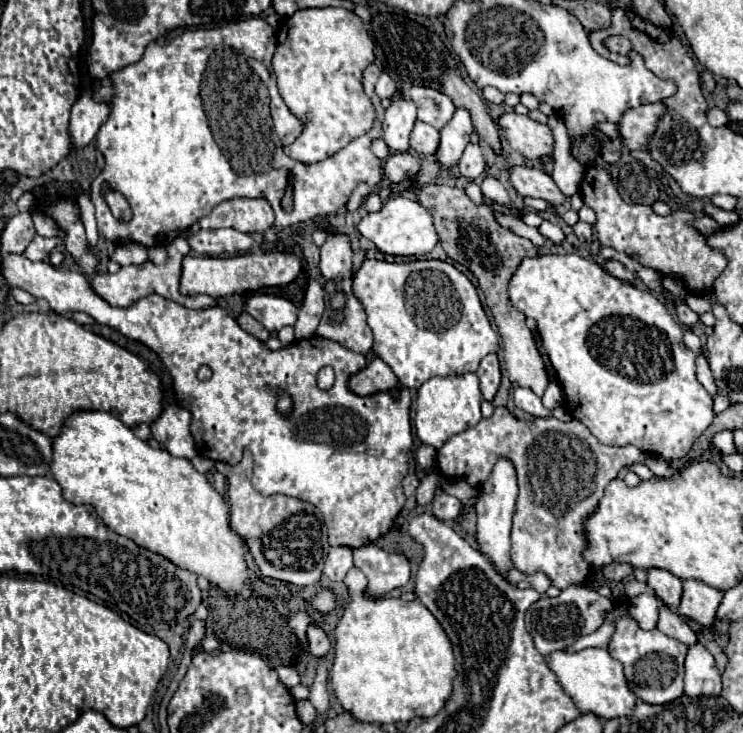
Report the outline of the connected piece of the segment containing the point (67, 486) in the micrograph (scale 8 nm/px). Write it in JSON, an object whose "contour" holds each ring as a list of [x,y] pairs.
{"contour":[[[77,410],[77,412],[73,412],[71,416],[65,418],[61,432],[53,438],[51,444],[53,444],[51,476],[53,476],[53,480],[61,486],[61,494],[63,494],[63,498],[65,498],[67,502],[71,502],[71,504],[75,504],[75,506],[81,506],[81,504],[93,506],[93,508],[97,510],[99,518],[103,518],[103,522],[105,522],[113,532],[117,532],[119,536],[131,538],[135,544],[139,544],[139,546],[143,546],[143,548],[147,548],[147,550],[151,550],[151,552],[157,552],[157,554],[169,558],[173,564],[177,564],[177,566],[181,566],[181,568],[185,568],[185,570],[191,570],[191,572],[195,572],[197,576],[205,576],[211,584],[219,586],[219,588],[225,590],[229,596],[235,596],[235,594],[241,590],[241,586],[249,580],[249,578],[247,578],[247,564],[245,564],[245,550],[247,550],[247,548],[245,548],[245,542],[229,528],[229,506],[227,506],[227,502],[215,492],[215,488],[209,484],[207,476],[199,474],[187,458],[175,458],[175,456],[171,456],[167,450],[155,450],[155,448],[151,448],[145,440],[137,438],[137,436],[131,432],[131,428],[127,428],[117,416],[113,416],[111,412],[103,412],[103,410]]]}

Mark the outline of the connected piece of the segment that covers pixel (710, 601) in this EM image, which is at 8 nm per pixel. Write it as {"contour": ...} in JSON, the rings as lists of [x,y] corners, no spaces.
{"contour":[[[701,580],[683,582],[683,598],[677,608],[679,614],[699,622],[703,628],[711,628],[717,618],[717,608],[723,600],[723,594]]]}

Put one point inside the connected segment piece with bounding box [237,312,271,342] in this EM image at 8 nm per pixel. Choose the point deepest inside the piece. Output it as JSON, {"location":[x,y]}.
{"location":[248,323]}

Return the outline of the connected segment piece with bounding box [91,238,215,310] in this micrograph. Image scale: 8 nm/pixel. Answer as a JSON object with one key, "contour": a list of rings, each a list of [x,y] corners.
{"contour":[[[175,238],[171,244],[167,244],[167,260],[163,264],[155,264],[151,260],[143,262],[143,264],[133,264],[133,266],[121,266],[119,272],[115,274],[97,274],[91,282],[93,290],[105,298],[111,306],[129,306],[131,302],[135,302],[137,298],[143,298],[143,296],[149,296],[149,294],[159,294],[167,300],[173,300],[185,308],[195,308],[195,310],[201,310],[201,308],[211,308],[215,304],[215,300],[211,296],[205,296],[205,294],[197,294],[197,296],[183,296],[179,292],[179,278],[181,278],[181,262],[183,258],[191,252],[189,244],[183,240],[183,238]]]}

